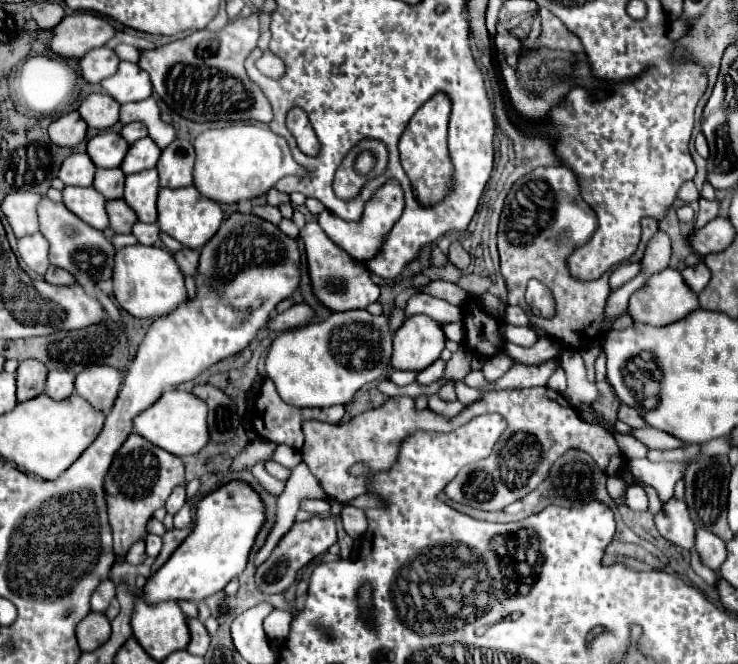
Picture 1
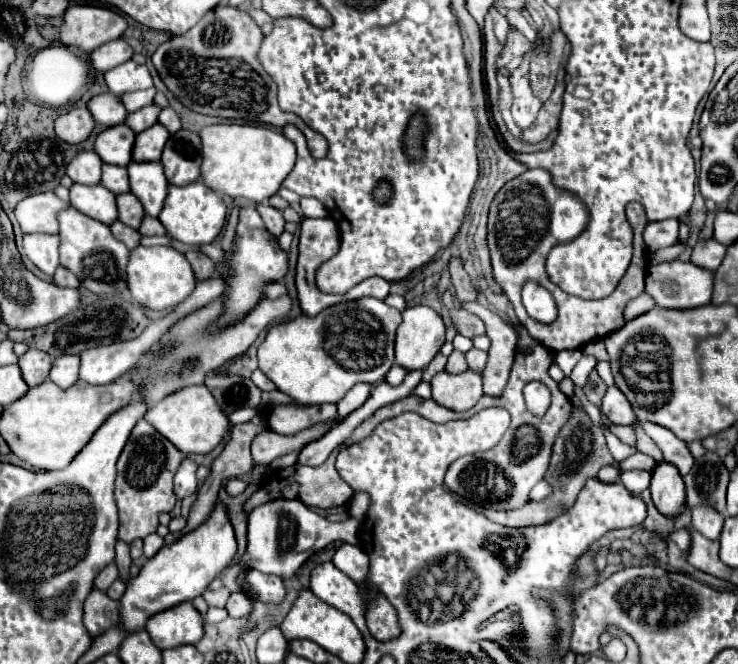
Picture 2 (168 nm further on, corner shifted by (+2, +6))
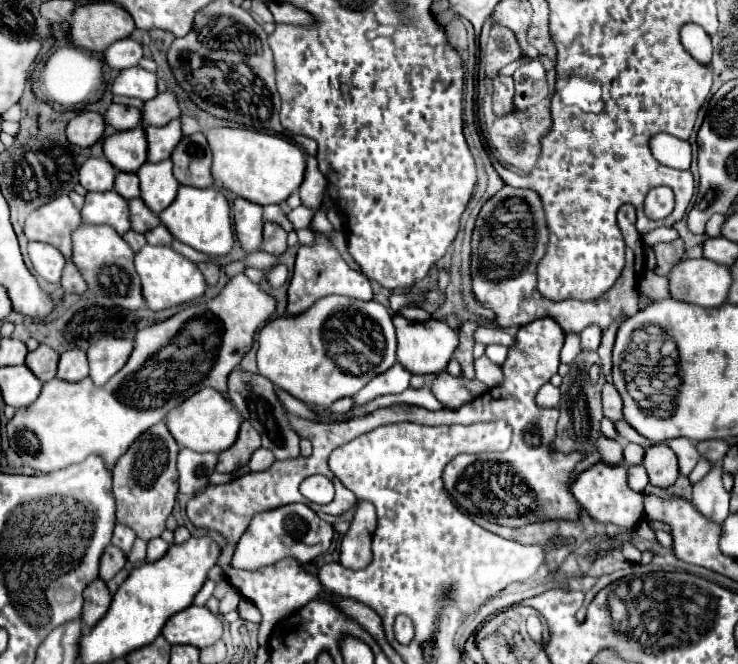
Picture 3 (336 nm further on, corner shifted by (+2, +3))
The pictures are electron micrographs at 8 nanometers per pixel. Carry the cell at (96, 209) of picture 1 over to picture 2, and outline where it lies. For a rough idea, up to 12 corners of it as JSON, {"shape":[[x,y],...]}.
{"shape":[[72,185],[70,203],[112,225],[116,195],[102,185]]}

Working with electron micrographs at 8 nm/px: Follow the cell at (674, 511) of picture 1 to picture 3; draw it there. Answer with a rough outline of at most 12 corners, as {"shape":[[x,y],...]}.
{"shape":[[666,444],[646,450],[650,484],[668,488],[678,480],[676,454]]}

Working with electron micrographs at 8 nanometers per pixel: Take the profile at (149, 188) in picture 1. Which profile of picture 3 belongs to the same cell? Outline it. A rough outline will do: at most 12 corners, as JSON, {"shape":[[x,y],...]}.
{"shape":[[172,160],[144,162],[140,198],[154,212],[168,208],[178,192]]}

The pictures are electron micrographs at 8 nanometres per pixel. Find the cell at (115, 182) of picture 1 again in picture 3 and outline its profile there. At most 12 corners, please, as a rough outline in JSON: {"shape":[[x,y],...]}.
{"shape":[[116,172],[114,190],[122,198],[138,198],[136,174]]}

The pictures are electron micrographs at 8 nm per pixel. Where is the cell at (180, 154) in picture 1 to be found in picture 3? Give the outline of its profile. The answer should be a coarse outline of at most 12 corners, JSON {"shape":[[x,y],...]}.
{"shape":[[202,132],[184,136],[172,152],[174,178],[212,186],[212,152]]}

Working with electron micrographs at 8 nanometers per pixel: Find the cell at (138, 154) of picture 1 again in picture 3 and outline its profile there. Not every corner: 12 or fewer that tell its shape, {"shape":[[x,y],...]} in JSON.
{"shape":[[180,120],[150,126],[148,162],[170,158],[182,138]]}

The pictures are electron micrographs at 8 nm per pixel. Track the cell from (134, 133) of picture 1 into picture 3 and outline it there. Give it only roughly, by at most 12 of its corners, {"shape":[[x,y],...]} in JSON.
{"shape":[[170,92],[144,102],[142,128],[166,126],[180,116]]}

